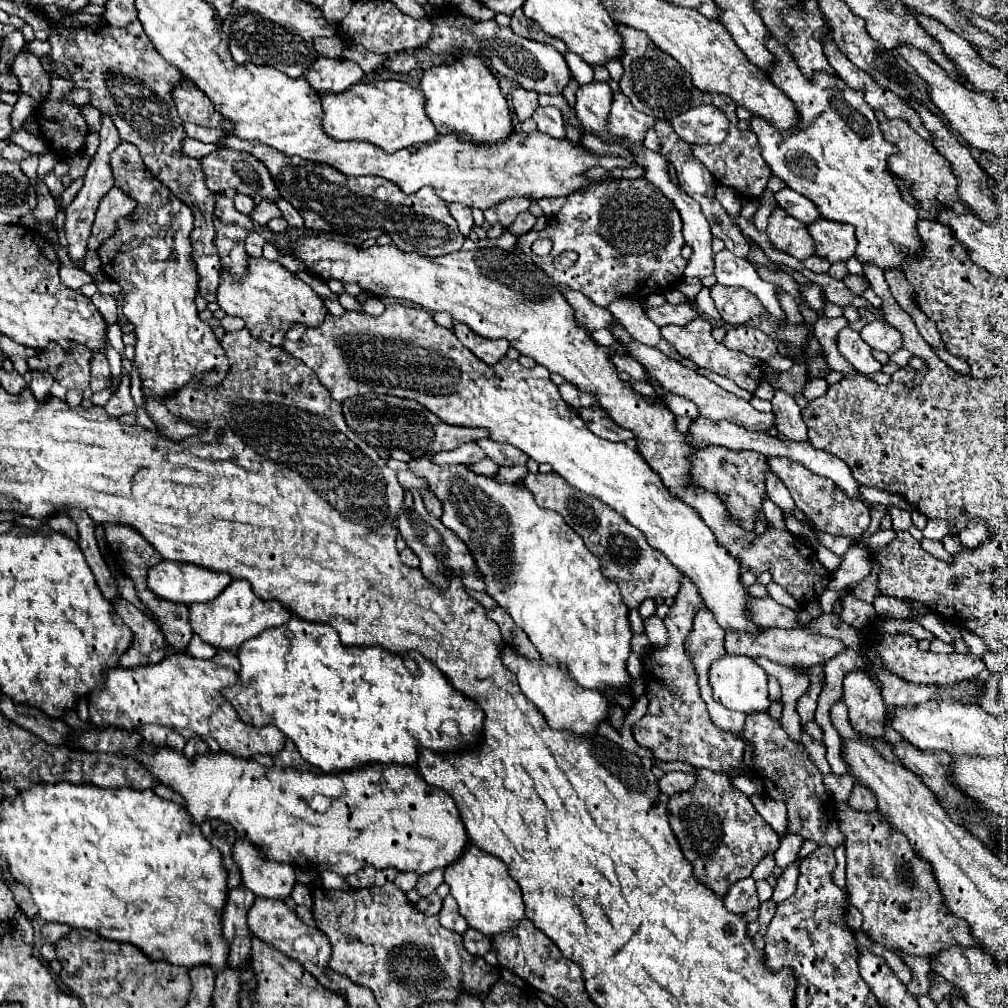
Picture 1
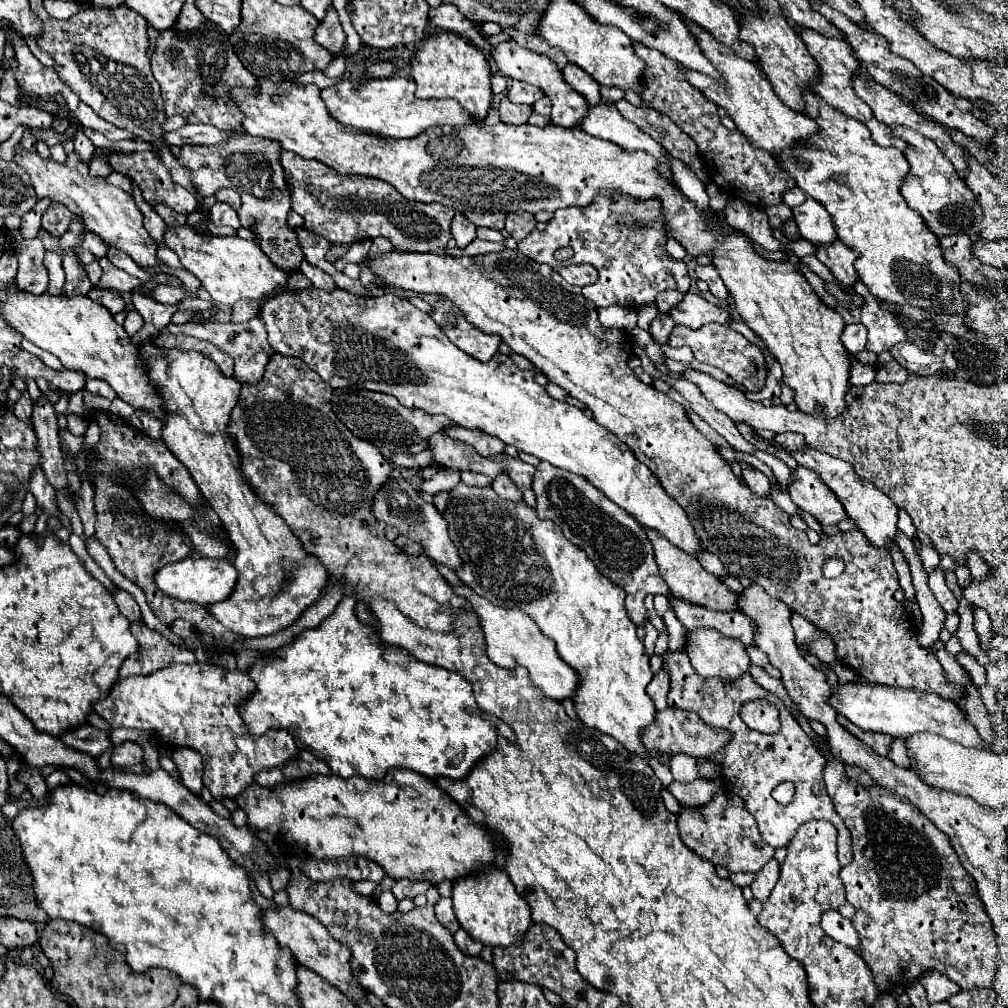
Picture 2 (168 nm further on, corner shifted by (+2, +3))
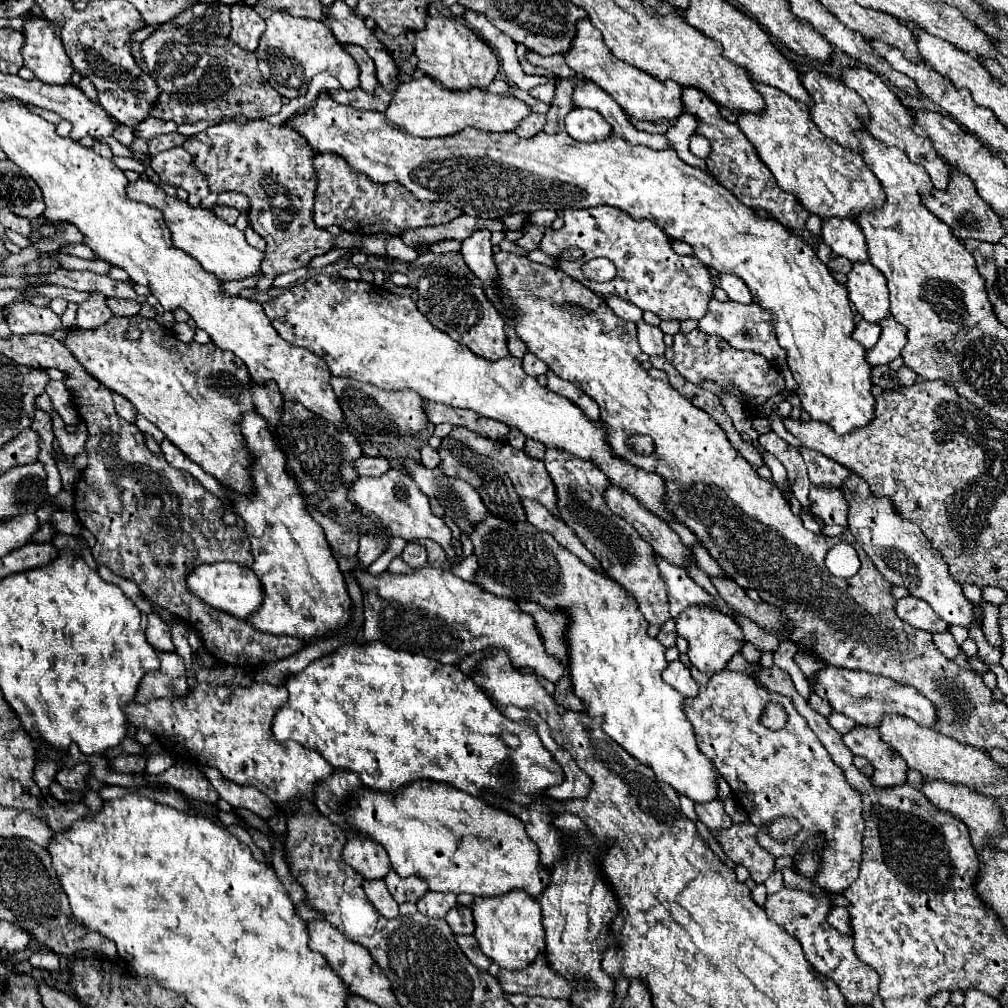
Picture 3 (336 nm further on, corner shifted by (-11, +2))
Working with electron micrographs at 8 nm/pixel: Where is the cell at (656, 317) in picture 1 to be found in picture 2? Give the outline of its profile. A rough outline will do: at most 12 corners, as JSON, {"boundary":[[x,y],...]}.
{"boundary":[[686,293],[670,311],[676,325],[700,329],[708,323],[726,325],[726,309]]}

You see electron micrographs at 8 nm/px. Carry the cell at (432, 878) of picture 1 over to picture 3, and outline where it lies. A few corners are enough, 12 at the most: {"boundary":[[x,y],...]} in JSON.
{"boundary":[[395,870],[385,878],[391,896],[417,904],[429,890],[417,876],[399,878]]}

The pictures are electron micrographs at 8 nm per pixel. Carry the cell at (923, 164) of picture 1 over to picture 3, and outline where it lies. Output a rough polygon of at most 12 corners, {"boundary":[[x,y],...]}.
{"boundary":[[949,164],[947,190],[921,196],[955,238],[1001,242],[1001,218]]}

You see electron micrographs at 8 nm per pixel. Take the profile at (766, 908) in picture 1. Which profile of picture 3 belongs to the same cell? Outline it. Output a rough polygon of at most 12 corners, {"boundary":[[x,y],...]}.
{"boundary":[[775,870],[767,880],[767,892],[779,892],[783,888],[783,876]]}

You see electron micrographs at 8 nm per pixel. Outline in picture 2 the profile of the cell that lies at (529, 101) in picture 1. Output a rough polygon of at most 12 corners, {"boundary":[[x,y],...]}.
{"boundary":[[500,101],[500,121],[524,125],[532,113],[530,105]]}

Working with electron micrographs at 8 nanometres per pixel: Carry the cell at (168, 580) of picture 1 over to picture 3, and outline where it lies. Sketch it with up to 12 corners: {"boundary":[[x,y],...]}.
{"boundary":[[197,566],[187,588],[211,608],[251,616],[263,602],[251,568]]}

